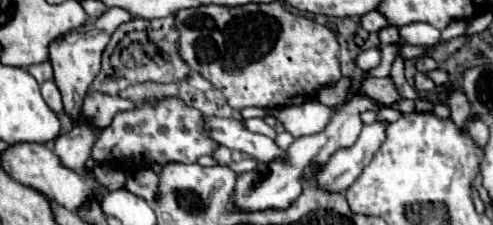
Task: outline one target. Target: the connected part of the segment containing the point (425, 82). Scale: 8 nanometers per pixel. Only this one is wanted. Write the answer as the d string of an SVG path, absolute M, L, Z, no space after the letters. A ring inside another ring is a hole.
M421 72L415 74L415 90L417 92L431 92L433 88L435 88L435 84L433 84L433 80L429 76L425 76Z

